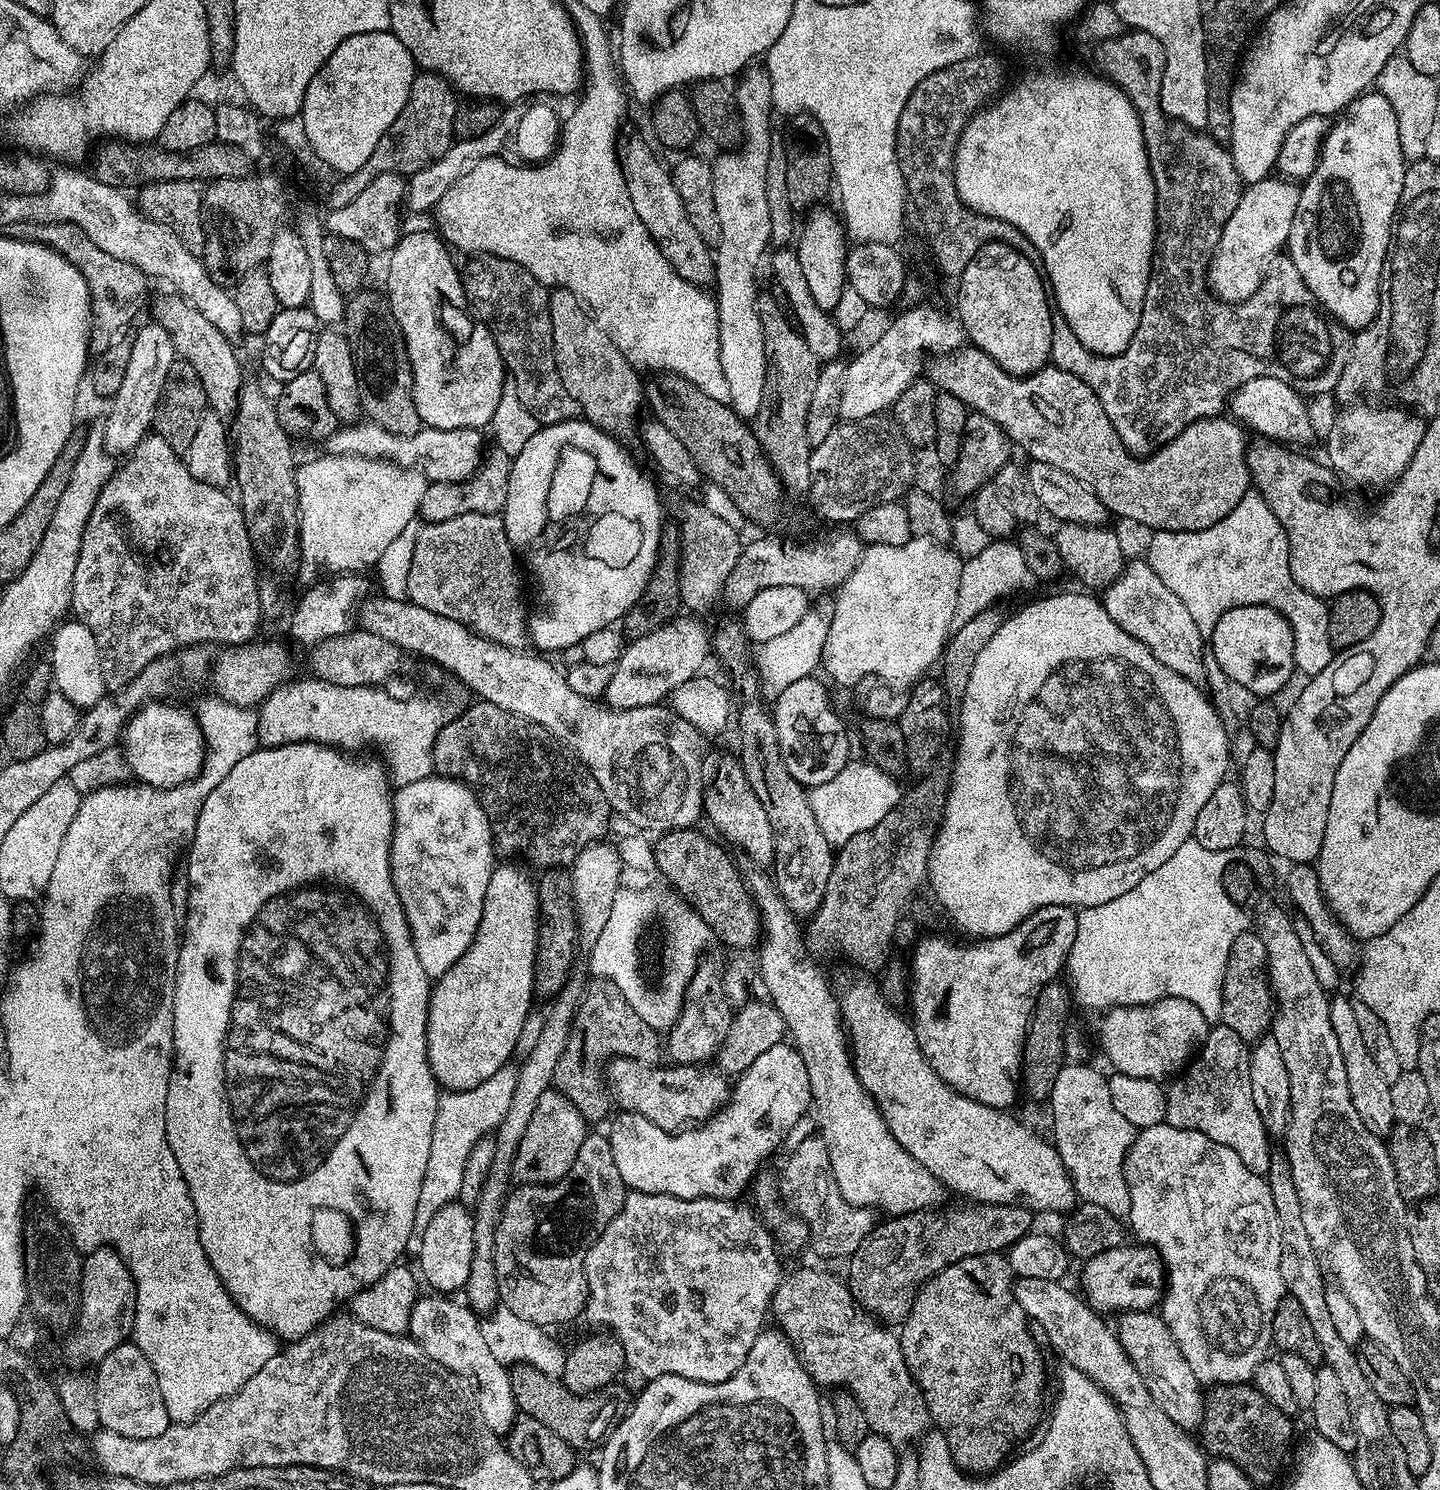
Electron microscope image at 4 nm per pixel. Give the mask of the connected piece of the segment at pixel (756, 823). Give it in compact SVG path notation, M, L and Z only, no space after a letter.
M739 759L724 760L720 764L720 769L716 772L716 777L712 780L712 785L705 787L702 792L702 812L708 820L733 844L736 848L741 848L750 859L753 865L771 865L776 859L776 843L774 834L770 830L769 819L766 818L764 804L758 802L754 790L750 790L750 782L742 770Z

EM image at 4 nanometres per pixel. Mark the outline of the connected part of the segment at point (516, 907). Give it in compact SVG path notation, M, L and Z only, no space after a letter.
M500 862L492 869L490 874L490 886L486 886L486 898L482 906L482 922L478 922L478 930L474 934L474 942L470 942L470 950L458 958L445 976L439 977L432 984L432 997L428 1003L428 1029L426 1030L426 1046L428 1047L428 1065L434 1074L437 1085L449 1092L461 1092L462 1090L474 1090L474 1086L482 1086L486 1078L490 1078L499 1070L505 1067L513 1059L515 1043L522 1033L523 1023L529 1013L533 1011L532 1000L534 1001L534 970L536 969L536 935L540 925L540 907L538 906L538 894L536 893L536 880L528 877L523 872L525 869L516 862Z

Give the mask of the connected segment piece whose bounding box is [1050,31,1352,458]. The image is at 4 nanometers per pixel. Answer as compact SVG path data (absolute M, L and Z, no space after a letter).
M1124 31L1113 40L1103 40L1097 43L1094 50L1096 50L1094 52L1095 60L1103 65L1104 70L1111 73L1111 76L1116 77L1116 80L1119 80L1121 84L1125 84L1128 92L1132 93L1133 99L1136 100L1136 104L1139 105L1140 109L1143 109L1144 125L1146 126L1146 147L1148 148L1148 158L1152 161L1152 177L1156 187L1156 250L1155 255L1152 257L1152 277L1148 279L1148 285L1146 286L1146 298L1142 306L1138 330L1134 334L1130 346L1126 346L1126 350L1122 350L1122 354L1117 356L1099 356L1093 352L1088 352L1086 346L1082 346L1082 342L1078 342L1074 330L1070 330L1068 323L1063 318L1056 318L1052 322L1052 331L1056 333L1056 340L1050 338L1051 363L1057 368L1074 374L1074 378L1082 378L1082 382L1086 382L1086 386L1090 386L1090 390L1094 390L1098 402L1102 402L1102 410L1106 410L1106 418L1110 418L1118 438L1124 443L1125 450L1132 453L1133 456L1141 458L1152 455L1153 452L1163 448L1165 444L1169 444L1174 438L1178 438L1180 432L1186 430L1186 426L1190 426L1199 420L1207 420L1210 416L1221 415L1222 409L1220 407L1223 404L1225 407L1226 401L1231 397L1232 393L1250 378L1273 376L1289 384L1292 389L1299 392L1305 398L1320 396L1323 392L1331 393L1335 389L1338 378L1346 366L1346 358L1350 354L1352 336L1349 329L1339 322L1336 322L1336 334L1334 336L1332 336L1331 332L1328 332L1326 322L1330 317L1321 308L1316 298L1313 297L1312 291L1306 286L1306 282L1302 282L1302 274L1298 274L1298 266L1294 266L1292 260L1287 258L1277 259L1268 269L1264 282L1258 286L1257 293L1240 303L1214 302L1209 289L1206 287L1206 277L1208 275L1209 264L1212 261L1212 255L1215 254L1227 219L1234 212L1234 208L1238 206L1242 193L1242 181L1240 175L1236 172L1231 151L1225 145L1223 148L1222 145L1215 144L1212 140L1196 140L1197 133L1192 130L1183 133L1185 135L1184 140L1168 140L1170 121L1165 116L1164 111L1160 109L1160 87L1162 86L1162 74L1164 73L1162 42L1158 42L1158 38L1154 38L1154 34Z

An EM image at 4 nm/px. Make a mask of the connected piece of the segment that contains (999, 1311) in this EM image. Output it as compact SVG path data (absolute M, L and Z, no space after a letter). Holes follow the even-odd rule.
M997 1253L976 1255L974 1258L954 1262L924 1283L924 1287L914 1298L910 1314L903 1320L898 1332L902 1350L906 1350L904 1356L908 1356L906 1360L910 1360L909 1370L917 1386L920 1387L920 1392L923 1394L928 1407L931 1423L937 1431L943 1433L944 1441L948 1443L948 1449L952 1455L952 1461L956 1463L956 1467L968 1474L990 1474L1000 1468L1009 1457L1008 1450L1011 1444L1015 1440L1022 1439L1023 1436L1030 1435L1035 1430L1040 1415L1042 1415L1042 1420L1046 1412L1046 1400L1044 1404L1044 1364L1040 1361L1040 1352L1036 1349L1031 1334L1028 1333L1028 1328L1030 1329L1029 1321L1020 1314L1012 1316L1012 1312L1014 1313L1014 1274L1011 1268L1008 1267L1007 1261ZM1016 1364L1020 1364L1020 1368L1028 1368L1028 1372L1032 1372L1032 1384L1020 1384L1020 1380L1012 1380L1012 1368L1016 1368Z

